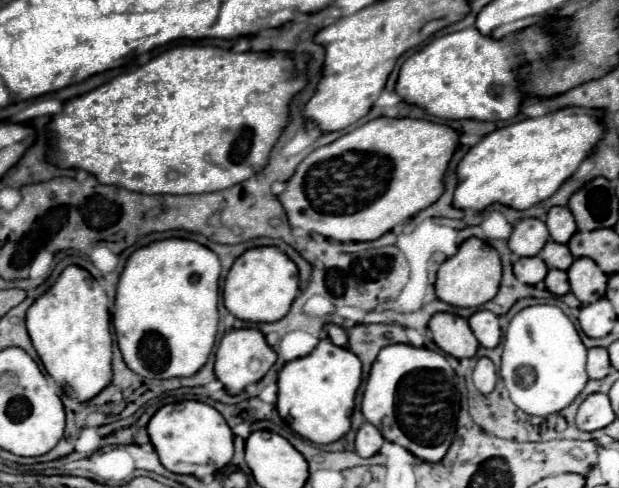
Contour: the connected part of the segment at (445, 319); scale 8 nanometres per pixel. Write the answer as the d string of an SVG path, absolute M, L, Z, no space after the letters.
M438 312L430 320L430 332L434 336L436 346L454 356L454 358L472 358L478 350L478 340L472 334L468 322L460 316Z

